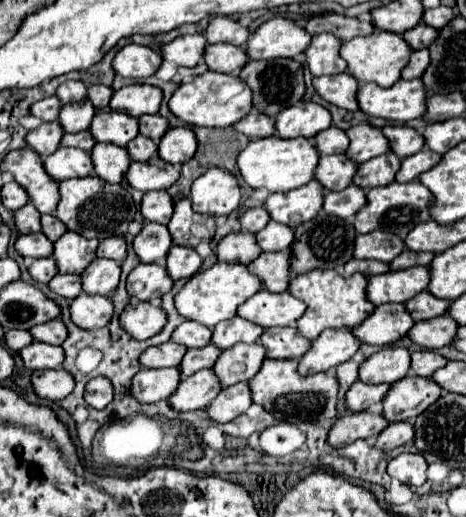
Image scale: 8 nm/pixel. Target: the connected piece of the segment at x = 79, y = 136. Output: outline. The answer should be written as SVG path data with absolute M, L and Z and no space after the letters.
M86 130L76 132L76 134L64 134L62 140L60 140L62 146L74 146L74 148L80 148L80 150L84 150L84 152L90 152L92 146L94 146L94 142L96 142L96 140L94 140L92 134L86 132Z

